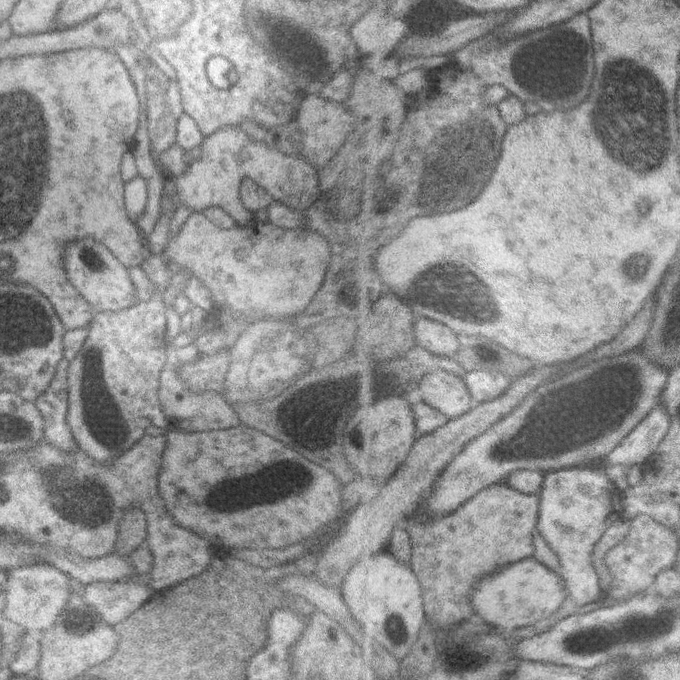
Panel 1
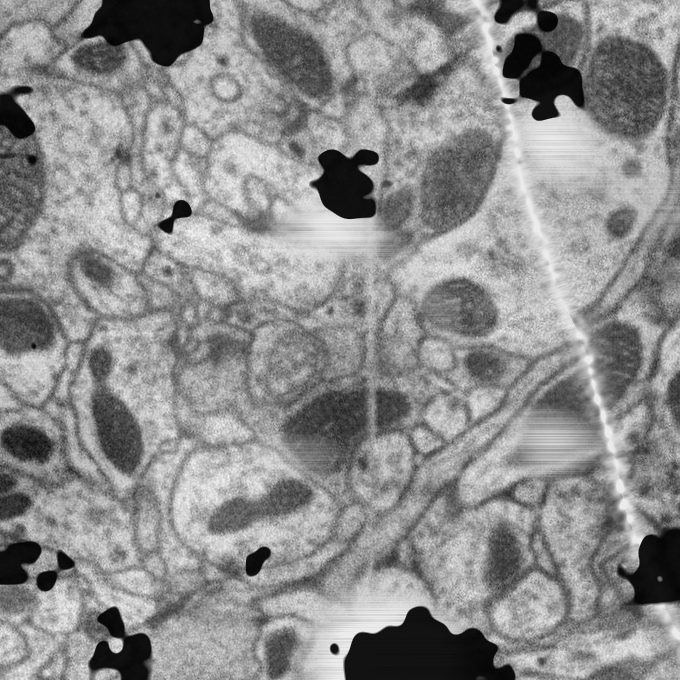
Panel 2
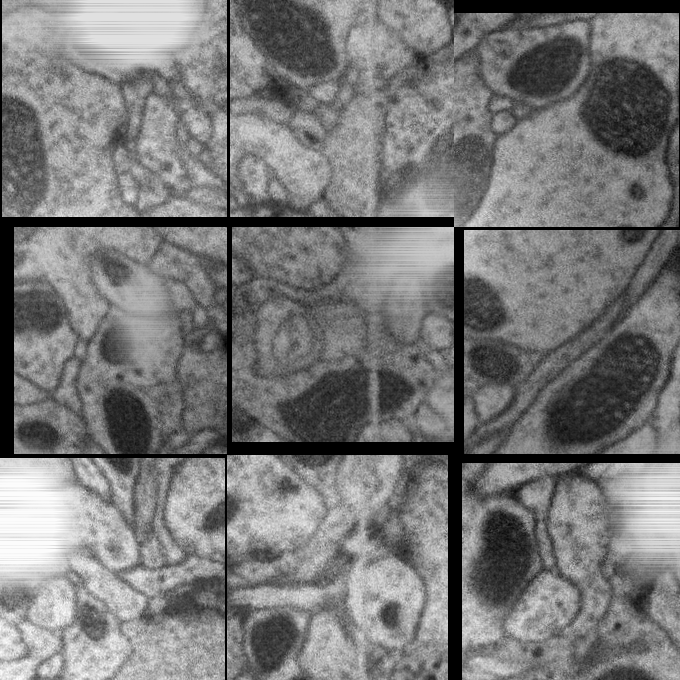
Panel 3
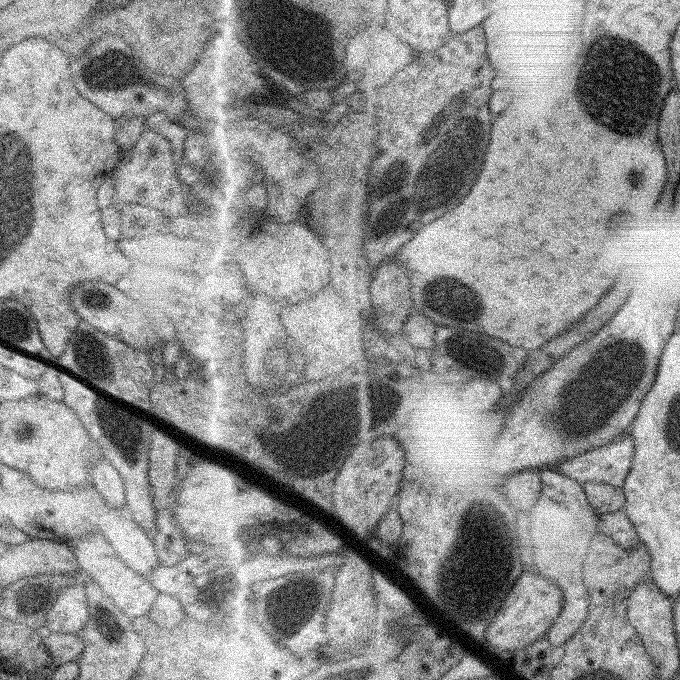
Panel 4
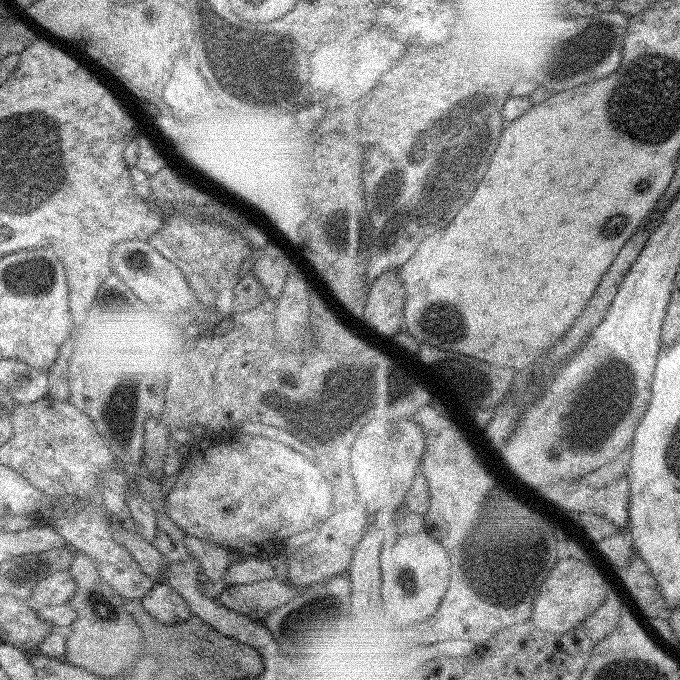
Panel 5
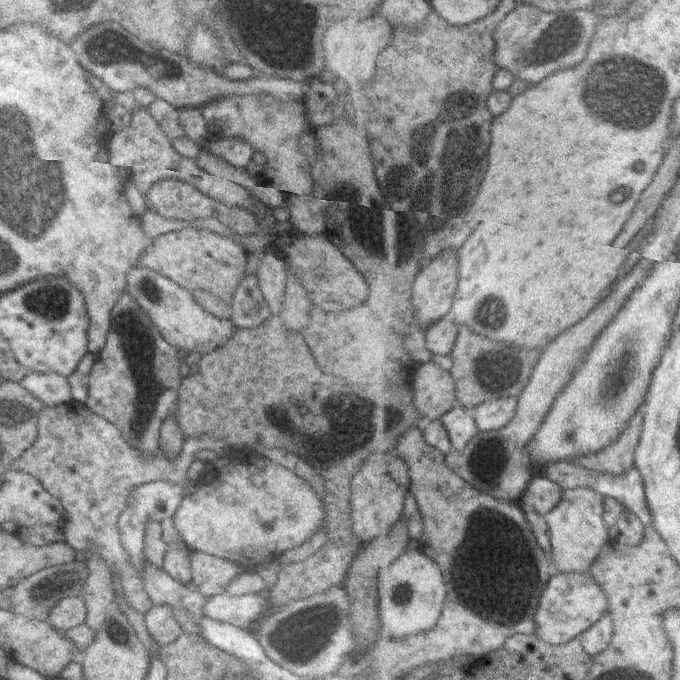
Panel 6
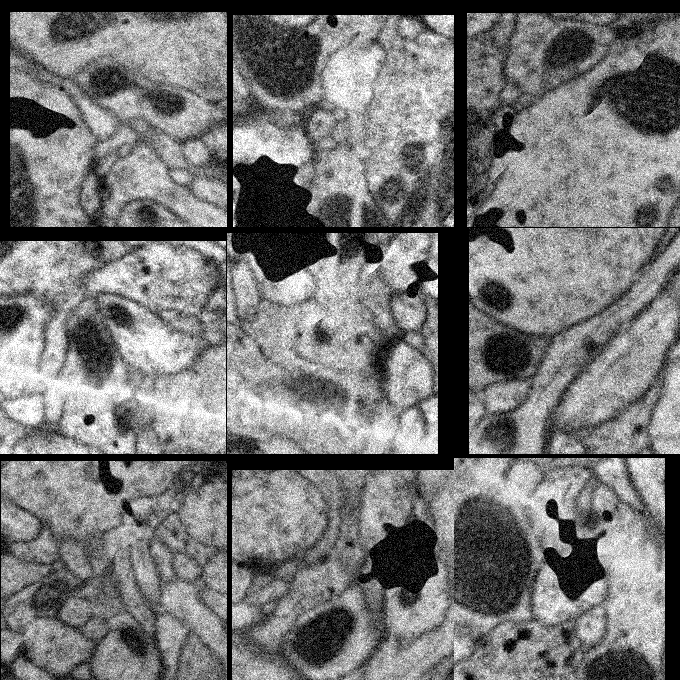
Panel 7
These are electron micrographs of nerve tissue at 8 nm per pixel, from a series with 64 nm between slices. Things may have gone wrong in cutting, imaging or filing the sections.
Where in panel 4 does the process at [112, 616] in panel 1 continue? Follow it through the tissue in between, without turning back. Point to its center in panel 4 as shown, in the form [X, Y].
[125, 587]

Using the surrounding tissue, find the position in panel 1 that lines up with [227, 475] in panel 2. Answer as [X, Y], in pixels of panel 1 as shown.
[214, 459]

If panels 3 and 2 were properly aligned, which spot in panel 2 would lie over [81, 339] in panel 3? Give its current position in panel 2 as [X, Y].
[71, 347]

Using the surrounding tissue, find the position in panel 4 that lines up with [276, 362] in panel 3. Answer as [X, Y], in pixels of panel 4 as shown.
[262, 392]

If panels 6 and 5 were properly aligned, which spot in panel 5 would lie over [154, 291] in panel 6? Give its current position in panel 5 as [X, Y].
[150, 270]

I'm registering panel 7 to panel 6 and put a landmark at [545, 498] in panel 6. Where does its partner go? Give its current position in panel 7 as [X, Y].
[522, 481]

